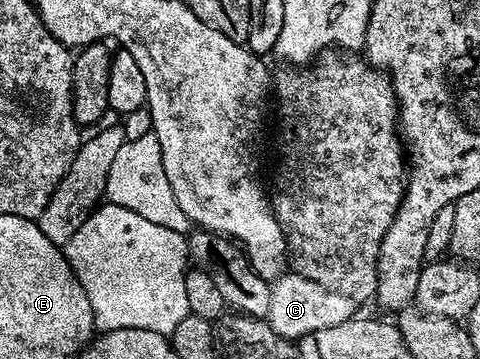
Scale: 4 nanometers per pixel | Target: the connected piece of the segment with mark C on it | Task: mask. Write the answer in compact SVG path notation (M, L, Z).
M288 271L271 282L269 311L265 319L273 327L273 331L277 331L279 337L295 343L313 331L325 331L325 327L337 327L337 323L350 321L356 313L356 302L349 300L345 295L337 295L337 291L321 287L321 283L305 279L305 275Z

